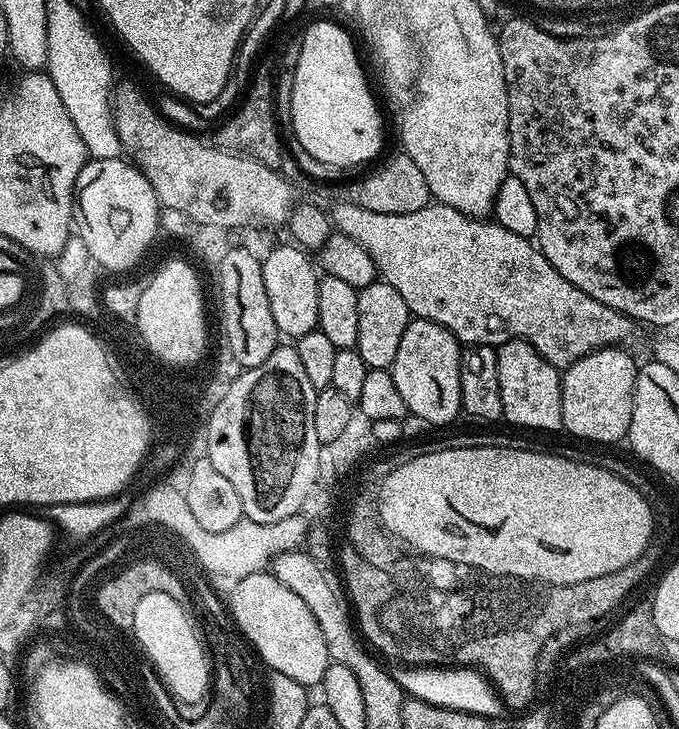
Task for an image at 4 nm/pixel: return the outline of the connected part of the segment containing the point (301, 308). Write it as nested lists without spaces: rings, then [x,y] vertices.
[[[295,243],[280,244],[262,260],[262,282],[266,282],[266,298],[270,298],[270,314],[278,326],[281,337],[295,338],[310,334],[318,328],[318,286],[320,276],[317,265],[305,249]]]

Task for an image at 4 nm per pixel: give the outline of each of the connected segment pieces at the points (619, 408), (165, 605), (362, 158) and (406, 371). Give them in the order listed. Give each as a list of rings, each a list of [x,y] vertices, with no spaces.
[[[620,346],[599,348],[563,369],[560,389],[565,433],[580,440],[593,440],[596,444],[612,444],[627,437],[638,364],[624,351],[628,350]]]
[[[146,594],[145,605],[136,607],[136,633],[146,651],[152,652],[153,660],[158,662],[168,696],[181,705],[196,704],[209,695],[213,673],[210,660],[208,664],[208,656],[204,653],[204,644],[180,603],[170,594]]]
[[[320,20],[305,30],[299,37],[300,53],[298,66],[292,83],[291,131],[296,141],[306,151],[314,154],[318,162],[330,166],[342,166],[352,170],[355,164],[364,164],[380,152],[384,144],[384,124],[380,121],[380,112],[376,109],[376,100],[368,89],[368,80],[364,77],[364,68],[356,57],[356,48],[344,28],[339,28],[332,20]]]
[[[409,319],[406,334],[398,346],[398,358],[390,369],[394,386],[402,393],[409,413],[428,424],[448,424],[461,415],[460,354],[462,345],[449,328],[429,320]]]

